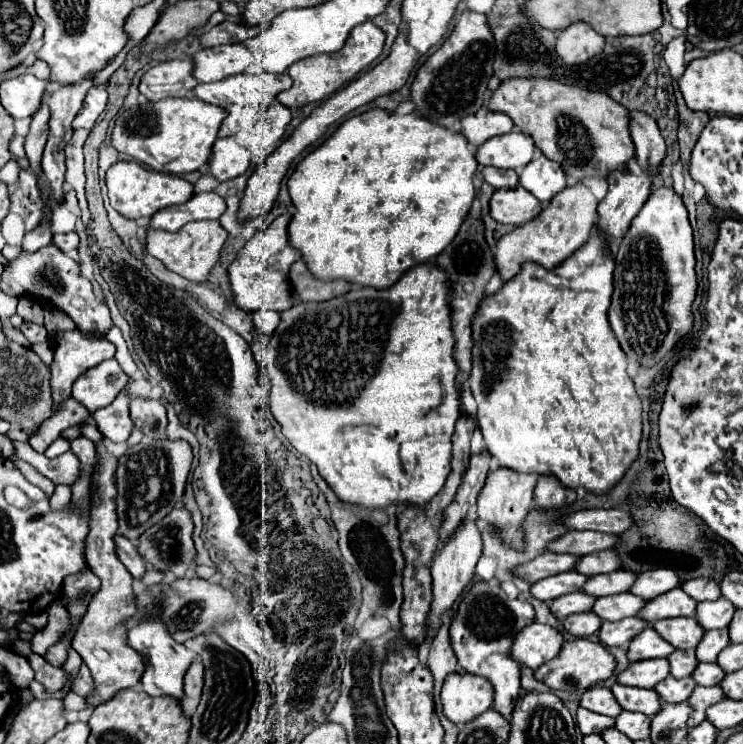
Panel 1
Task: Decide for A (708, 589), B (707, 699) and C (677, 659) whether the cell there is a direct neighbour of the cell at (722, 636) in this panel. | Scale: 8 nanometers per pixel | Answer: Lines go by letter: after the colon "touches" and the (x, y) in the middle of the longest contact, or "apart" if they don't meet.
A: apart
B: apart
C: touches (696, 656)

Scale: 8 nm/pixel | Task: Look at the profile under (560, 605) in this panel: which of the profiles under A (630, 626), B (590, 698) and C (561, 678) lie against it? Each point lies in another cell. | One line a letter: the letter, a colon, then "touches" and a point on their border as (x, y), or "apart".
A: apart
B: apart
C: apart

